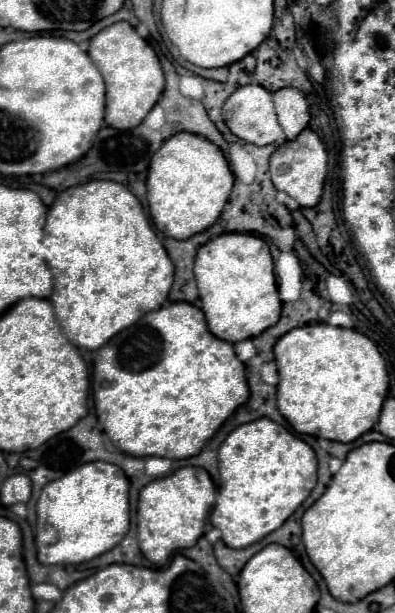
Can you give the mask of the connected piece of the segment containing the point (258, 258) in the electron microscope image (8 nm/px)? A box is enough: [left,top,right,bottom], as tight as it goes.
[194,233,282,343]

